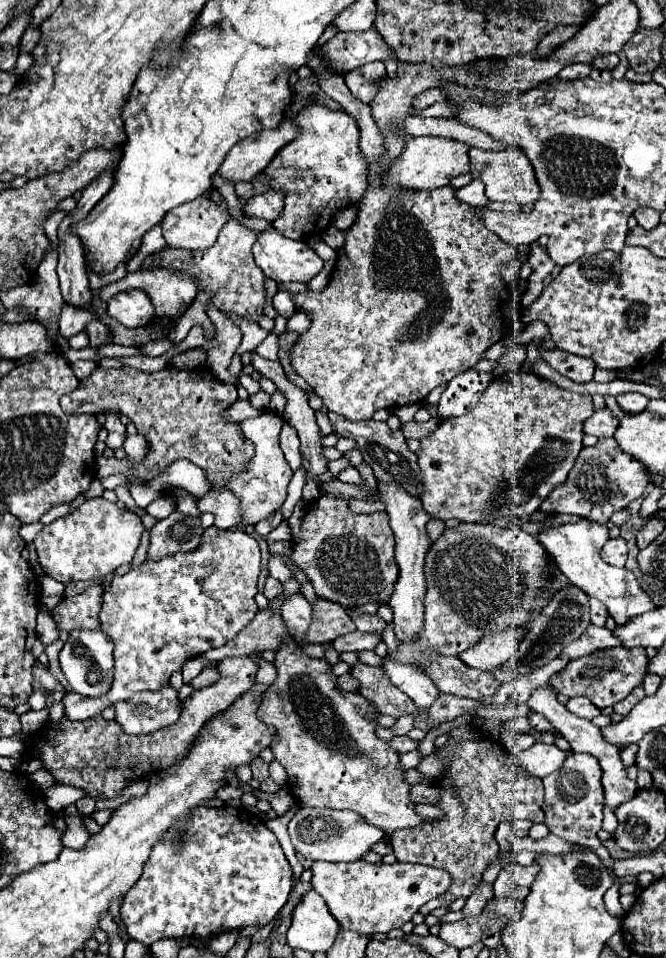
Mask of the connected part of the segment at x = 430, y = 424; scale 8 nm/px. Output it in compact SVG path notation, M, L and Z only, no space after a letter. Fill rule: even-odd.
M429 419L427 423L417 423L417 421L409 421L401 427L405 439L423 439L429 437L439 425L439 419Z

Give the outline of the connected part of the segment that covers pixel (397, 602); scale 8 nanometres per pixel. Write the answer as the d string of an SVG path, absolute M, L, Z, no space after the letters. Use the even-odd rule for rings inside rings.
M379 481L379 495L381 495L381 501L385 503L385 511L391 519L391 529L397 539L395 559L399 565L399 579L389 599L389 607L393 609L393 631L401 643L409 643L409 641L417 641L419 631L423 627L423 597L427 591L425 577L423 577L423 559L429 549L429 539L425 533L425 523L429 521L429 517L425 509L421 507L421 501L405 493L405 489L397 489L397 485Z

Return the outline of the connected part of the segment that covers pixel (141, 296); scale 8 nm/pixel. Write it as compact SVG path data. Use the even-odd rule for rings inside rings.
M139 289L123 291L111 297L111 301L107 303L107 313L129 329L147 327L149 319L155 319L155 309L149 295Z

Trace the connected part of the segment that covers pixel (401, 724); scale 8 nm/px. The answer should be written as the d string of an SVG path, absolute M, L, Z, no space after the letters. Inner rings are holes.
M399 717L397 723L391 727L393 735L407 735L413 729L413 717Z

